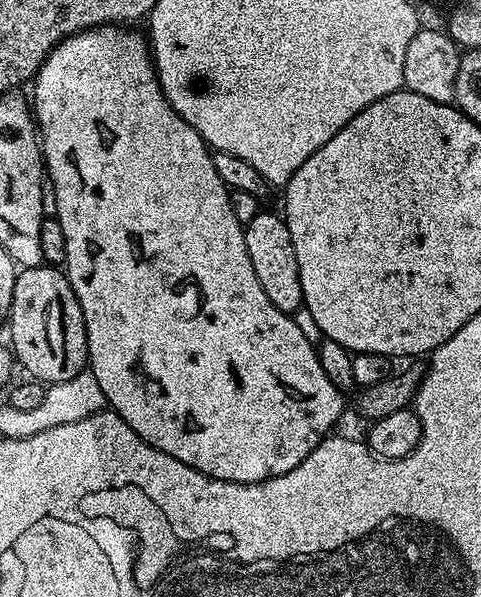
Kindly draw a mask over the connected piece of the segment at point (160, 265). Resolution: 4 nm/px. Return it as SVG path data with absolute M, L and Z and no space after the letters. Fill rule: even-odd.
M103 25L69 35L50 50L32 80L32 115L40 136L48 187L54 190L53 214L60 221L60 229L64 229L64 274L80 301L86 322L88 369L96 377L109 410L114 410L111 412L124 420L135 435L148 441L148 445L213 479L259 483L296 469L296 465L337 428L334 426L346 407L342 400L344 391L328 381L328 373L324 373L324 365L320 365L317 346L304 337L294 316L284 314L268 301L256 278L256 269L252 269L252 260L248 258L244 224L236 221L236 213L232 213L231 190L220 173L216 173L211 148L164 97L147 36L134 30L138 29Z

